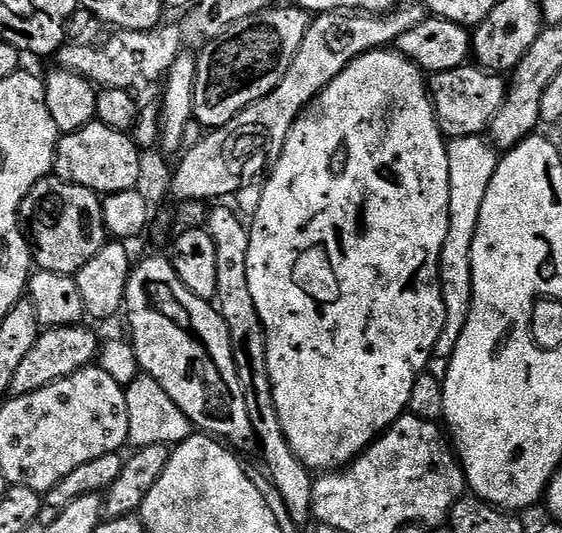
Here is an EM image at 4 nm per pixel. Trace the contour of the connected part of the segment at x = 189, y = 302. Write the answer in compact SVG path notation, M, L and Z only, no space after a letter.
M165 254L150 255L147 259L142 259L139 263L137 260L133 264L130 280L126 286L125 315L127 321L130 322L130 336L128 336L128 339L134 348L139 368L160 383L161 388L180 407L184 416L188 417L188 421L193 423L193 426L199 432L205 433L219 441L225 441L231 448L239 449L238 447L246 447L249 443L251 446L255 442L254 430L252 429L252 421L248 421L248 405L244 405L244 389L240 389L240 377L236 373L236 361L232 361L232 341L228 337L228 325L224 321L224 317L218 312L217 306L211 300L196 297L196 293L189 291L184 285L184 281L180 281L180 277L176 277L176 269Z

